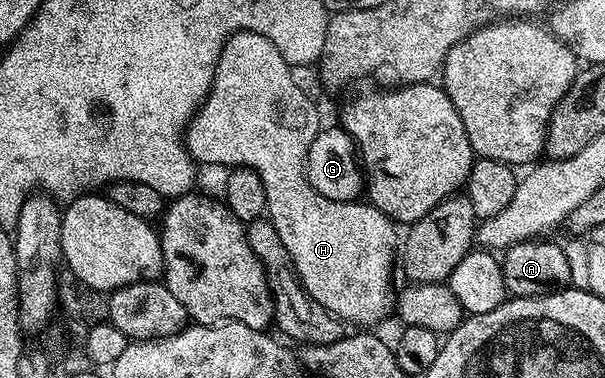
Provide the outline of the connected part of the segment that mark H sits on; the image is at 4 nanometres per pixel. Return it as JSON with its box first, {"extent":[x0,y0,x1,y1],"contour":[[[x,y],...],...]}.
{"extent":[182,31,398,329],"contour":[[[239,31],[234,33],[228,40],[224,42],[220,56],[218,57],[218,65],[214,73],[214,81],[212,88],[208,90],[208,96],[204,99],[204,104],[200,110],[196,112],[191,123],[188,124],[183,132],[182,138],[184,146],[188,149],[188,154],[192,156],[197,164],[203,163],[221,163],[224,169],[234,167],[249,167],[254,169],[254,173],[258,173],[258,177],[262,177],[262,189],[266,193],[266,205],[268,210],[266,218],[274,225],[274,229],[278,229],[278,237],[282,237],[282,245],[286,245],[286,253],[290,253],[290,261],[296,269],[296,276],[300,278],[300,283],[306,289],[306,293],[310,297],[314,297],[314,301],[319,303],[335,315],[337,319],[345,324],[357,323],[357,328],[372,329],[375,323],[380,323],[387,317],[388,311],[394,307],[394,290],[392,291],[392,262],[397,262],[398,255],[392,252],[392,246],[397,246],[398,235],[396,239],[397,224],[388,216],[383,215],[377,207],[372,206],[368,201],[353,201],[351,203],[343,203],[342,201],[330,201],[330,197],[322,197],[322,193],[318,193],[318,189],[314,189],[314,185],[310,185],[308,175],[304,172],[304,163],[308,160],[308,150],[310,149],[310,141],[314,141],[314,137],[322,129],[320,123],[320,115],[316,112],[316,107],[312,104],[313,96],[309,92],[303,91],[294,83],[291,77],[292,68],[289,67],[287,61],[282,57],[282,53],[278,53],[278,49],[274,49],[274,41],[270,41],[266,37],[262,37],[253,31]]]}

